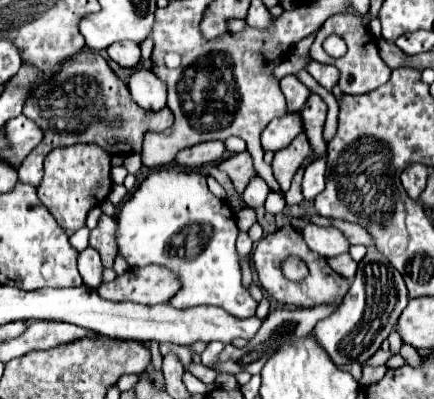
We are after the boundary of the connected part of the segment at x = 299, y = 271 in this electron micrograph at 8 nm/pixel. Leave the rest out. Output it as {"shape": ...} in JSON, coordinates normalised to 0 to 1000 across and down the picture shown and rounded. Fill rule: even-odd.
{"shape":[[[661,647],[657,662],[652,662],[652,687],[666,697],[666,702],[698,702],[707,692],[707,667],[689,652],[689,647]]]}

